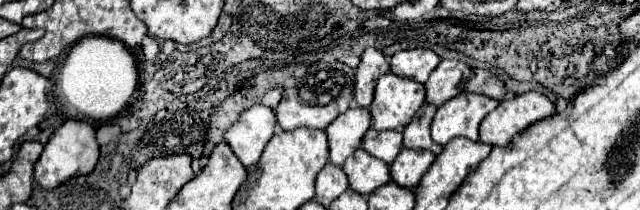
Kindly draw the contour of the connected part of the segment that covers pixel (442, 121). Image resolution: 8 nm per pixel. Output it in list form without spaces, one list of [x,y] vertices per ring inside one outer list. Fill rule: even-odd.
[[[460,92],[452,100],[444,102],[432,120],[432,140],[446,144],[456,136],[466,136],[468,140],[478,140],[478,126],[486,114],[498,106],[498,100]]]

